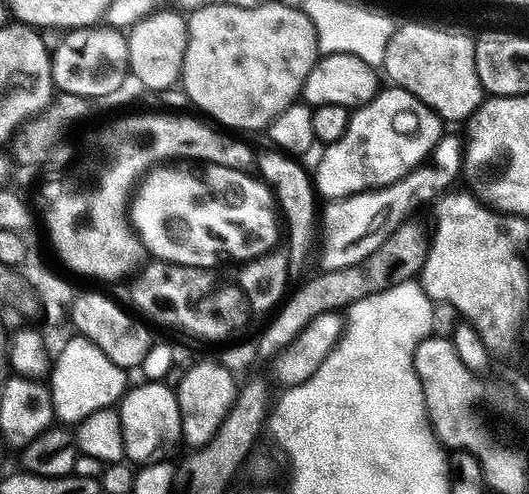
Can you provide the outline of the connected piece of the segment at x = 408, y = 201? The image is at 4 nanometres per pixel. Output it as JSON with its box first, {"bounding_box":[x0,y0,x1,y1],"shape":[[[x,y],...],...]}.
{"bounding_box":[320,132,464,270],"shape":[[[450,132],[443,133],[442,138],[434,146],[427,161],[412,172],[405,174],[390,186],[382,186],[378,190],[365,190],[347,198],[330,200],[320,210],[320,258],[322,254],[322,270],[339,270],[360,264],[396,228],[415,217],[414,209],[433,203],[436,196],[449,191],[457,180],[458,174],[464,170],[464,142]]]}

